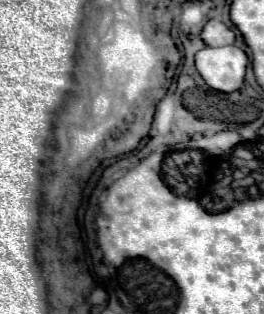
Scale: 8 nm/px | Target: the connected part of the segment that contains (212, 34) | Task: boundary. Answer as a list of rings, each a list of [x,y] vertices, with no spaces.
[[[219,19],[207,21],[207,25],[201,31],[201,39],[209,47],[221,47],[221,45],[233,45],[235,43],[235,33]]]

